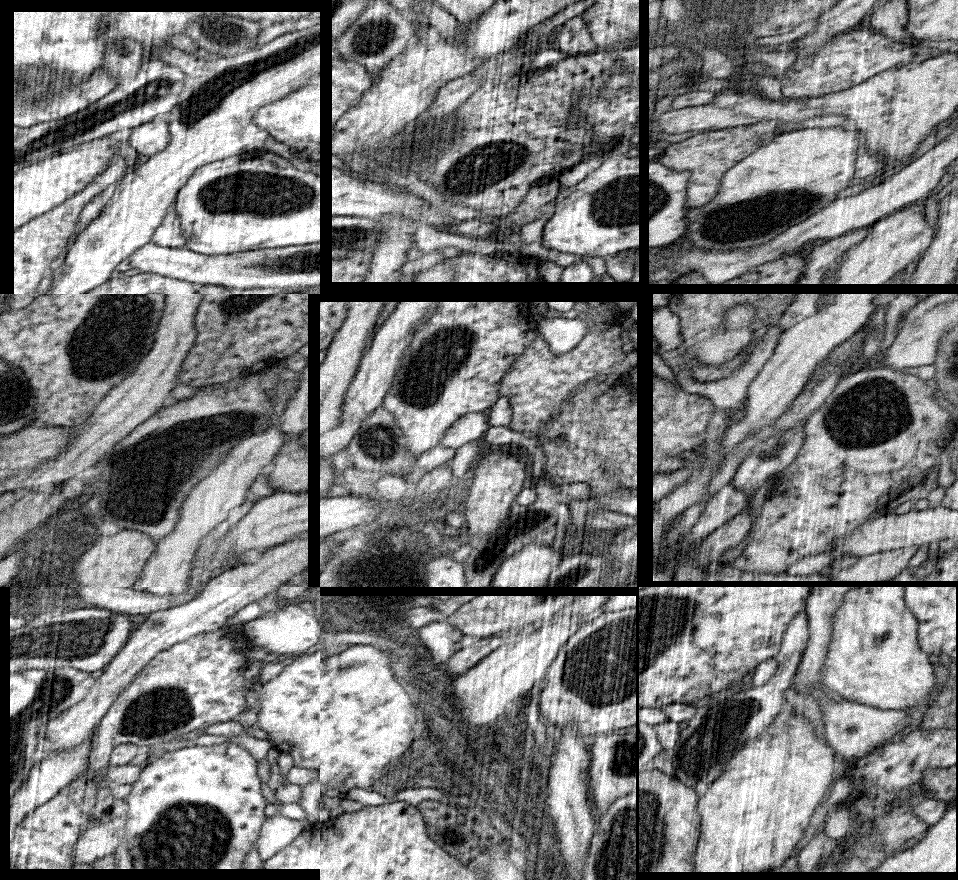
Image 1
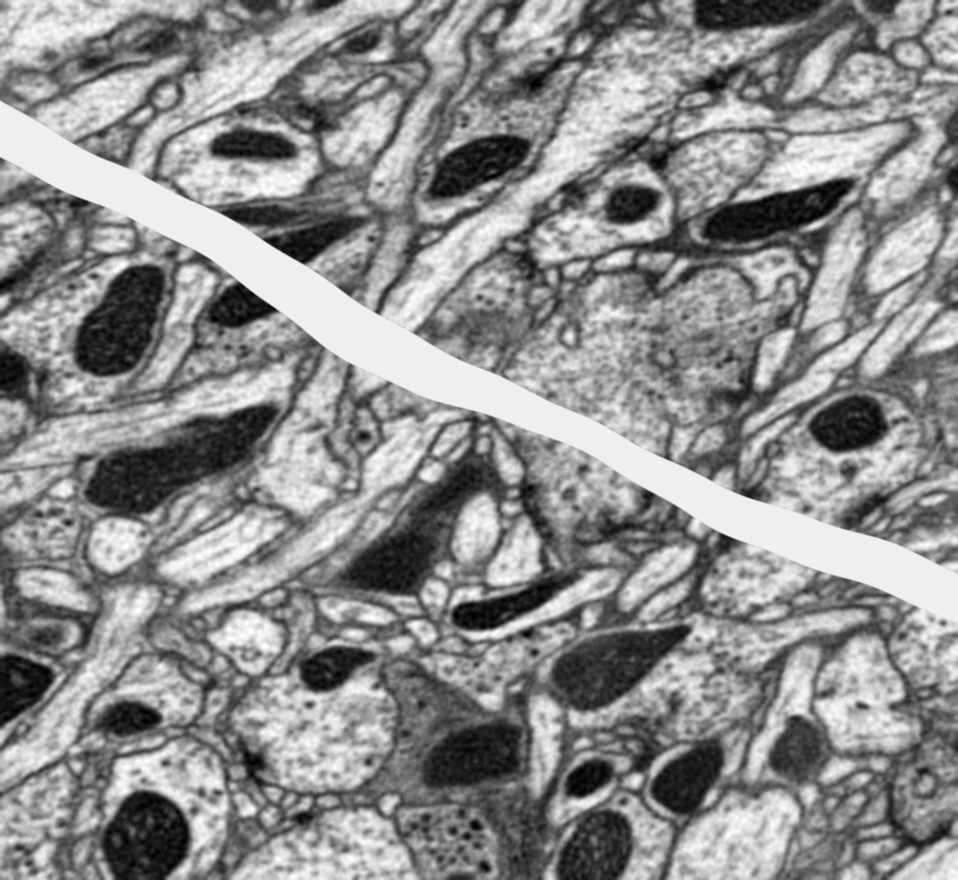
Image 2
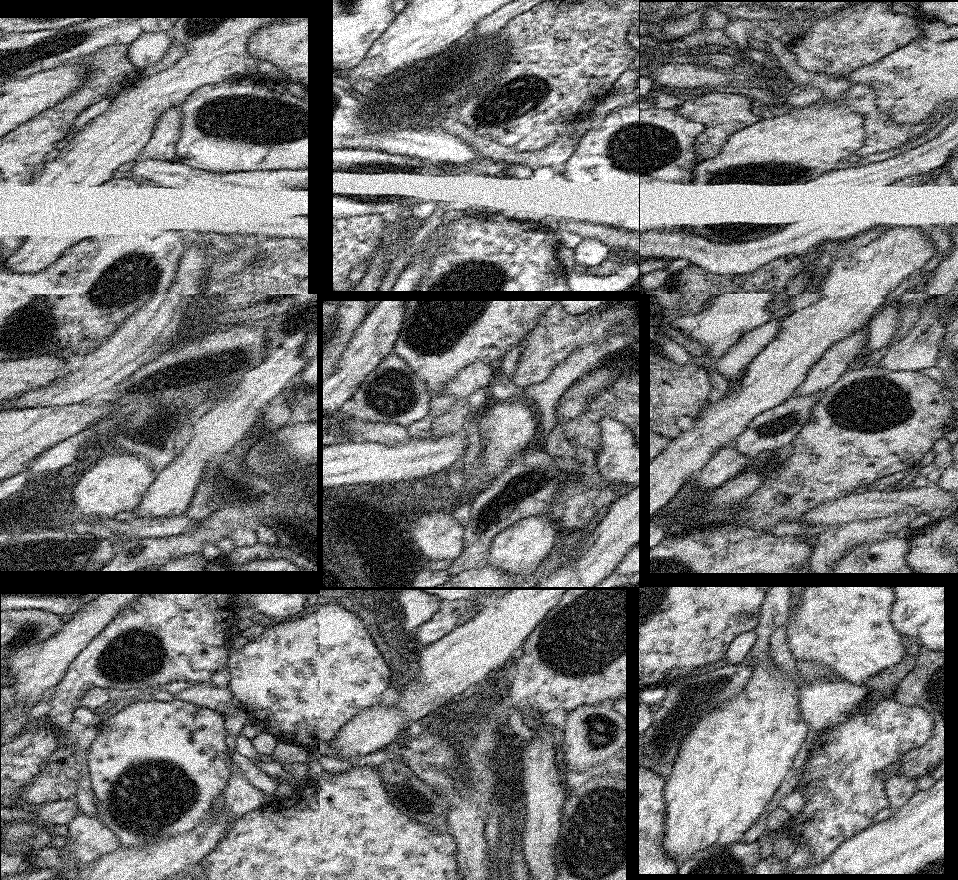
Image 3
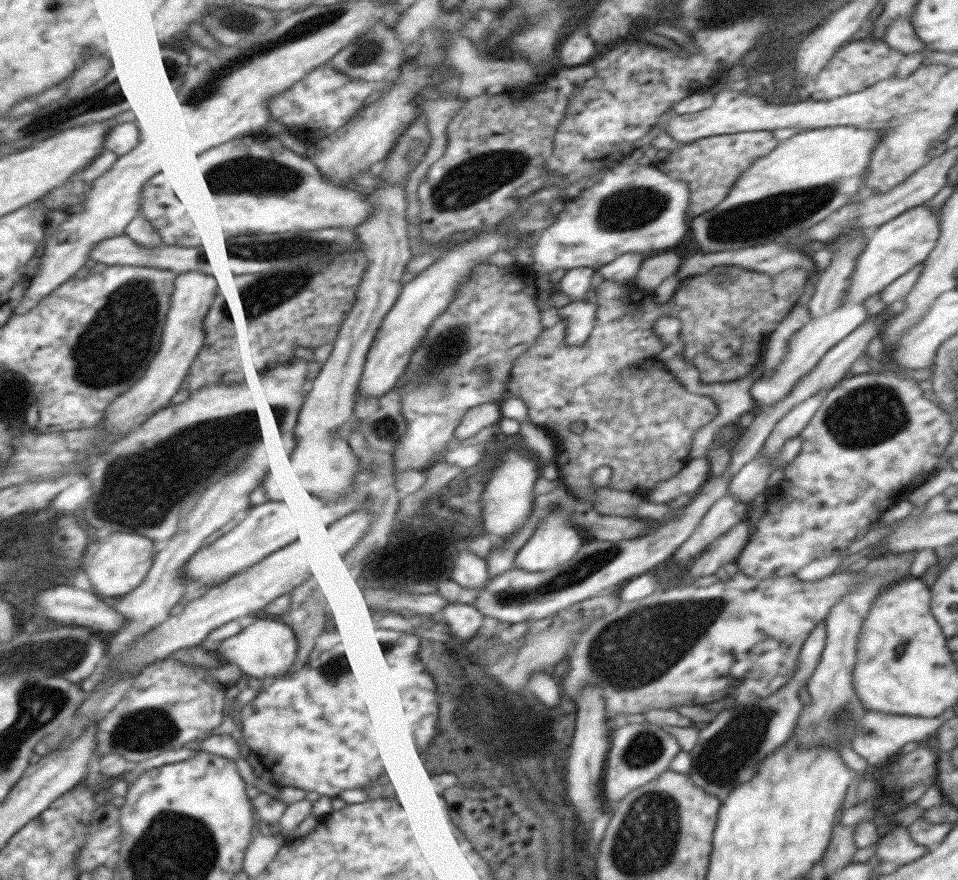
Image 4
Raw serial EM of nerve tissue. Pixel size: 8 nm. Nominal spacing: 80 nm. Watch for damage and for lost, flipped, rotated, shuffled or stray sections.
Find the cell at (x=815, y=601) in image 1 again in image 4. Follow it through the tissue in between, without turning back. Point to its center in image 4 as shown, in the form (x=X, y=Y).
(x=832, y=719)

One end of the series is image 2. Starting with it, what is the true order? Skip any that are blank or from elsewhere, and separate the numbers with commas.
2, 4, 1, 3

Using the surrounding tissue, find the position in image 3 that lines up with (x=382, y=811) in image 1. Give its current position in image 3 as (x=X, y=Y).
(x=351, y=771)

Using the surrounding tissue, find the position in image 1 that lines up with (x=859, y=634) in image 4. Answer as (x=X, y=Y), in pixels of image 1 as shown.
(x=838, y=633)

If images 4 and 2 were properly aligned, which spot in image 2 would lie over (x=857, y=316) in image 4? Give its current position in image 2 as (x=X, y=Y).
(x=848, y=327)

